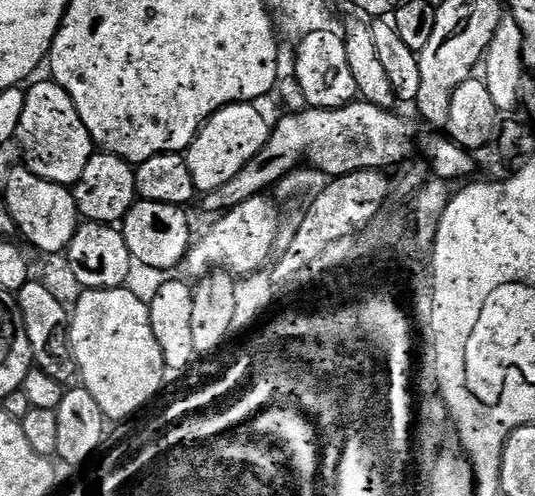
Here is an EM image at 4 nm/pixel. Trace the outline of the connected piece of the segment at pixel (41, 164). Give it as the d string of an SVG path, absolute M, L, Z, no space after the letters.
M33 83L26 91L24 113L20 116L16 136L21 162L29 171L36 173L36 177L73 188L80 181L80 173L84 173L84 165L96 154L95 141L88 129L84 129L84 121L80 121L80 113L76 113L72 97L68 97L59 83Z

